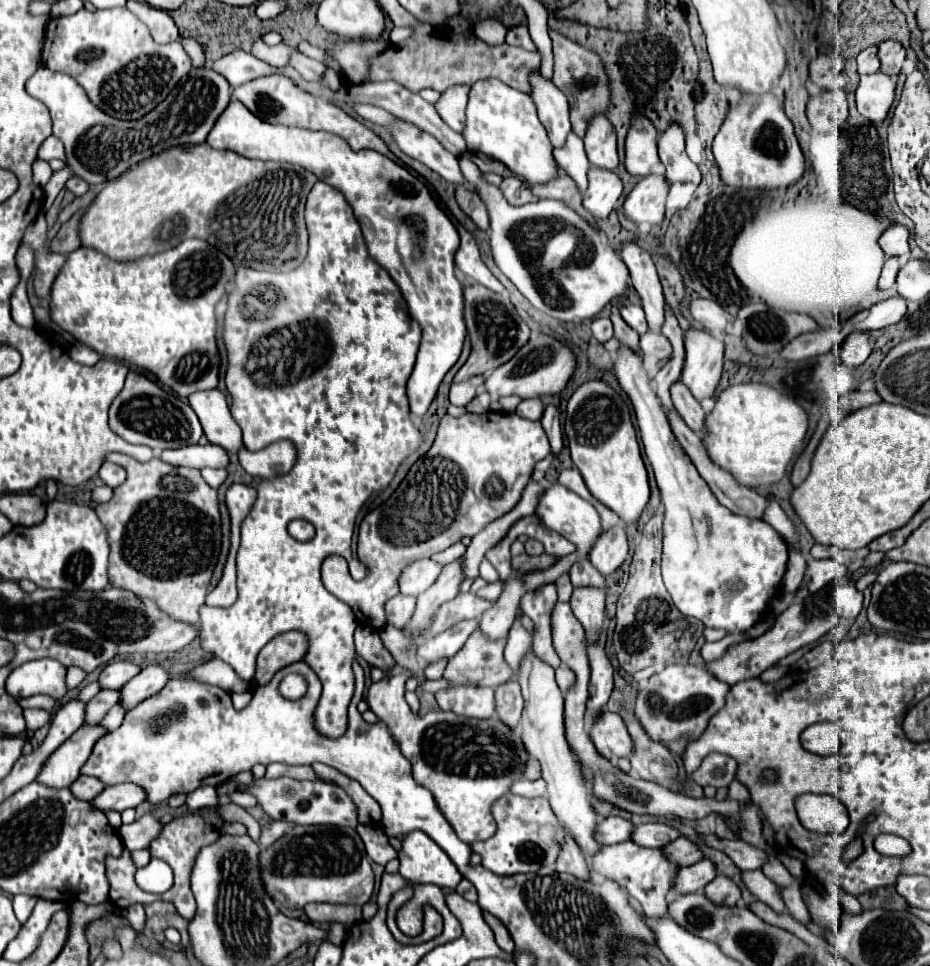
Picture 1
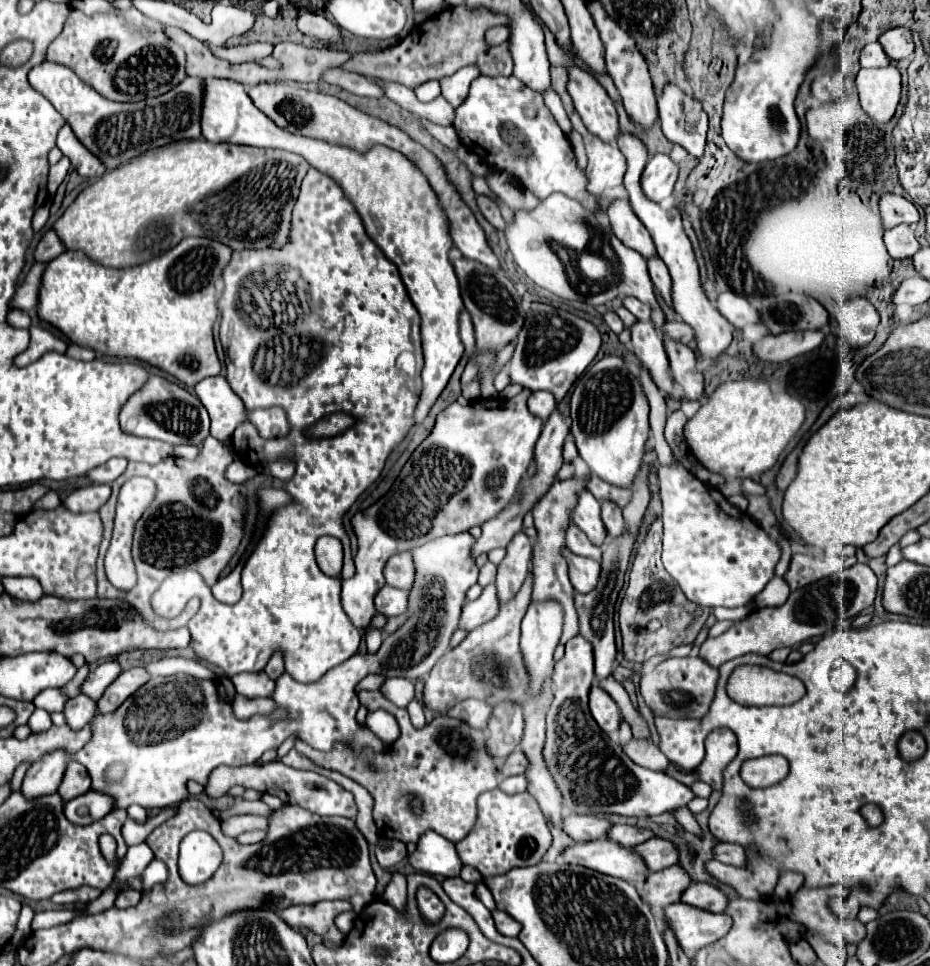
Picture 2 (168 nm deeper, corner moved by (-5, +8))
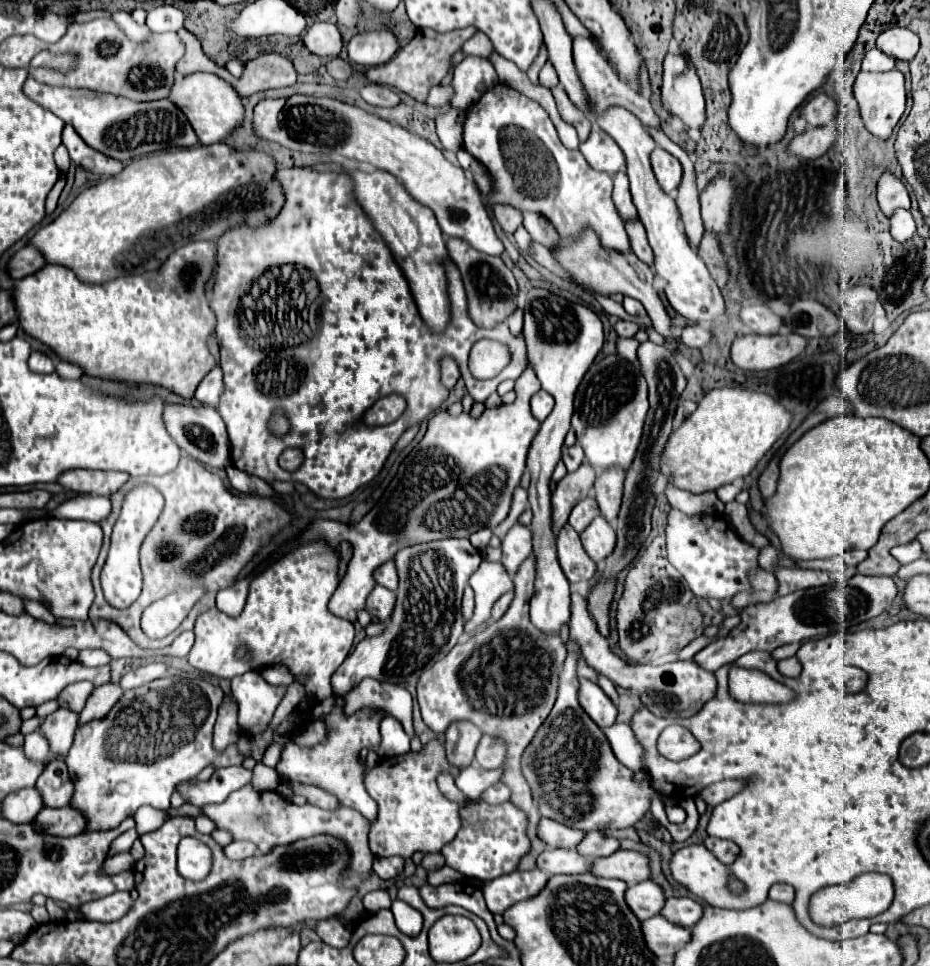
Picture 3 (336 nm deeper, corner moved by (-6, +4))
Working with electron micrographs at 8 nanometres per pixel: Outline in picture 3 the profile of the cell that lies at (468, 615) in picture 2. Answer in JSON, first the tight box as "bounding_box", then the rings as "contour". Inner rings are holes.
{"bounding_box":[493,592,513,620],"contour":[[[507,592],[507,594],[503,594],[503,596],[495,602],[495,606],[493,606],[493,620],[499,620],[499,618],[507,612],[511,600],[513,600],[513,592]]]}

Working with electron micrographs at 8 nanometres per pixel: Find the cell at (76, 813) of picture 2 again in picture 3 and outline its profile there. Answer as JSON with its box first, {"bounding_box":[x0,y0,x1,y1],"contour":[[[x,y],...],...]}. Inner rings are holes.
{"bounding_box":[33,806,85,838],"contour":[[[71,806],[43,808],[33,822],[39,826],[39,830],[43,830],[43,834],[55,834],[61,838],[77,836],[85,830],[85,818]]]}

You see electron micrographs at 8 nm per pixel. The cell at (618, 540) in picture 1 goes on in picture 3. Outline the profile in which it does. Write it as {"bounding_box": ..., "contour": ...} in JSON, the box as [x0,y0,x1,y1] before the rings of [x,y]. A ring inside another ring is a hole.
{"bounding_box":[595,470,625,524],"contour":[[[601,470],[597,480],[595,480],[595,494],[597,494],[597,504],[601,508],[601,516],[613,524],[621,498],[623,498],[623,478],[625,470]]]}

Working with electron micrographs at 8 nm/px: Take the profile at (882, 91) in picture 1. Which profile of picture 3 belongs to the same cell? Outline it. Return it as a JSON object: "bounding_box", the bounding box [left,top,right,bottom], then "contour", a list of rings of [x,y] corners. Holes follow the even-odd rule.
{"bounding_box":[855,70,905,138],"contour":[[[889,70],[889,72],[859,72],[855,78],[855,100],[859,102],[861,118],[865,128],[877,136],[877,138],[889,138],[897,122],[901,120],[905,112],[905,78],[899,70]]]}

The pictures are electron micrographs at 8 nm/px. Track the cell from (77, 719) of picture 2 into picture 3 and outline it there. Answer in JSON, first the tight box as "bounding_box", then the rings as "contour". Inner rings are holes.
{"bounding_box":[39,708,77,758],"contour":[[[59,708],[59,710],[51,712],[49,716],[45,716],[39,726],[41,734],[45,734],[45,738],[49,742],[51,754],[55,754],[57,758],[61,758],[69,752],[75,728],[77,728],[77,714],[71,710],[65,710],[65,708]]]}

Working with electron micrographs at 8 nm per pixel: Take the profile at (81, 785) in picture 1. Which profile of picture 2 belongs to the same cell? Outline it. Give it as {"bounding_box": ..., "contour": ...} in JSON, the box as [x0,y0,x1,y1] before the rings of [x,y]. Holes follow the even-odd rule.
{"bounding_box":[58,760,92,800],"contour":[[[72,760],[66,768],[66,774],[64,774],[64,780],[62,780],[58,792],[64,800],[72,800],[76,796],[86,794],[90,790],[90,786],[92,786],[92,780],[90,780],[88,770],[80,762]]]}

